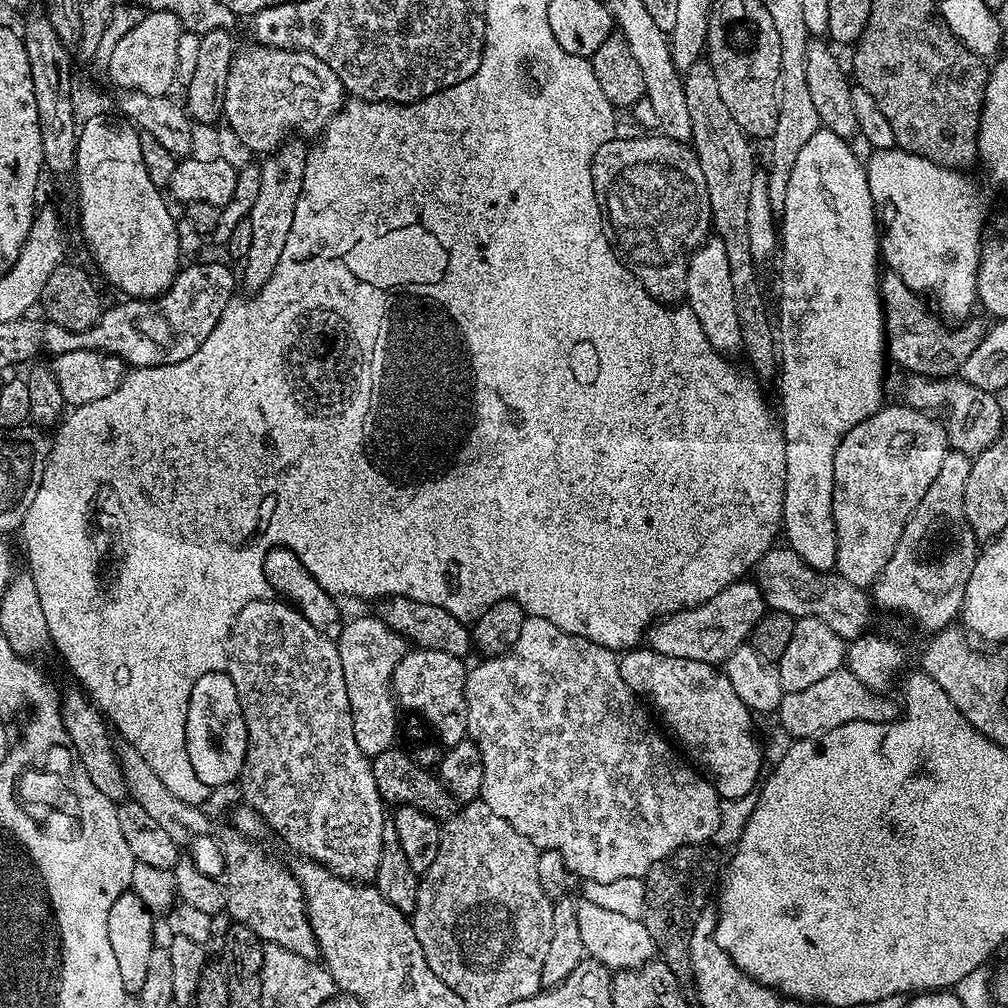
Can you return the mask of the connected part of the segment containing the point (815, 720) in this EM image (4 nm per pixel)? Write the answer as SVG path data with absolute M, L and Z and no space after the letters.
M841 666L836 672L826 678L819 679L814 686L806 690L785 691L782 702L778 709L780 724L789 732L789 737L801 740L822 734L826 730L834 730L834 726L842 726L851 720L869 720L870 722L884 722L884 702L873 689L869 688L848 671L847 667Z

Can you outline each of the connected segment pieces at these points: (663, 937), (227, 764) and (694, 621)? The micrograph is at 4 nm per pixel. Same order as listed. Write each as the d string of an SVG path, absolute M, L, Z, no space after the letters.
M711 843L688 844L679 848L671 856L654 865L643 877L646 890L646 906L642 917L646 930L650 930L652 947L659 959L674 974L681 986L692 984L690 966L690 934L694 934L694 922L698 914L709 903L708 895L713 895L714 885L722 872L720 852L711 848Z
M224 670L202 674L190 690L186 710L186 752L190 754L194 774L198 774L210 790L235 785L240 779L247 749L248 731L234 682Z
M752 578L737 580L726 586L722 594L714 594L714 598L698 606L659 617L646 633L646 644L658 654L720 666L734 650L749 643L761 615L762 597L758 583Z

